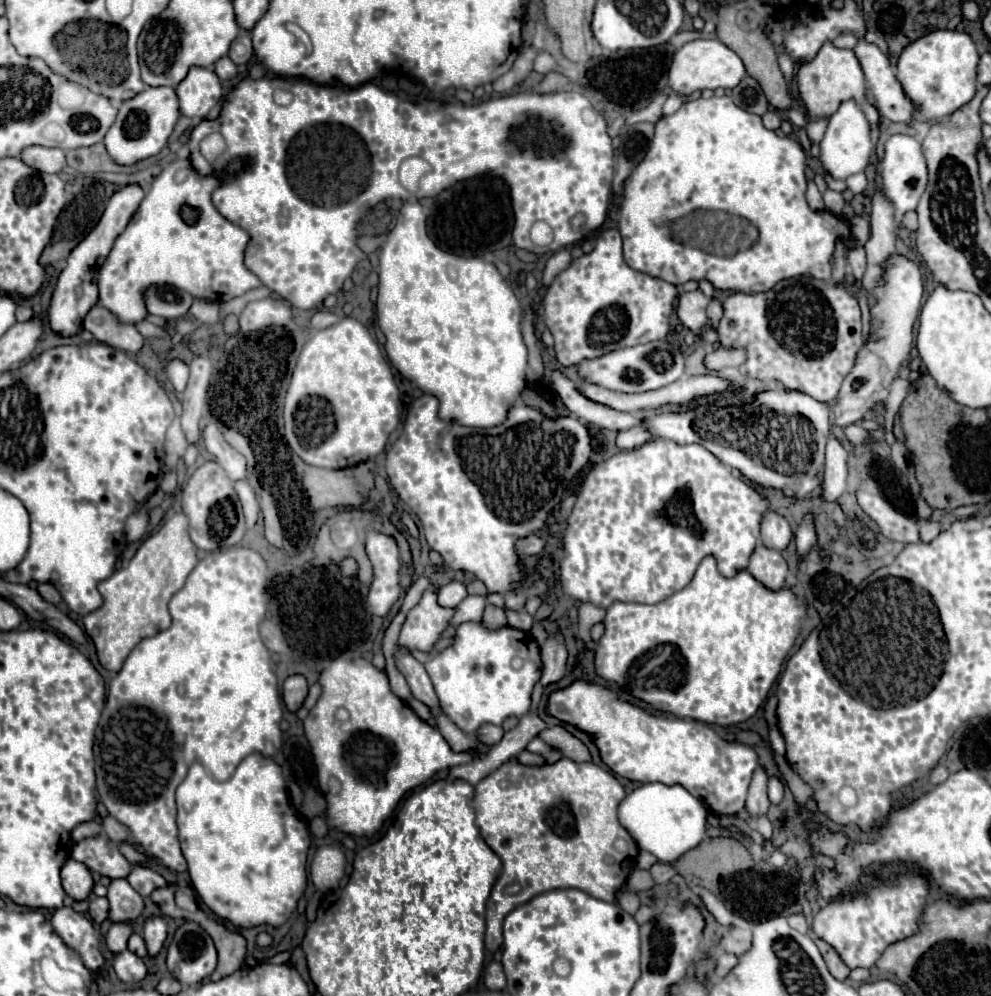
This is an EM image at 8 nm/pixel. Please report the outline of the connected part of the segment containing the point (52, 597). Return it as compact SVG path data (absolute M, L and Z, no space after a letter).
M40 584L38 586L38 594L46 600L46 602L50 602L50 604L60 604L60 592L52 586L52 584Z

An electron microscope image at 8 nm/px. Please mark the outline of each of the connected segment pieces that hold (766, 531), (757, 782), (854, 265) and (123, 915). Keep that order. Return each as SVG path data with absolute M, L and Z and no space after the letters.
M766 512L764 520L762 520L760 542L766 548L774 548L774 550L782 552L788 548L790 540L792 540L792 530L790 530L786 518L776 512Z
M762 766L756 768L752 782L750 782L750 790L748 790L748 798L746 798L746 810L750 816L766 816L770 808L770 798L768 798L768 774Z
M856 246L848 252L848 266L854 272L854 276L858 280L862 280L864 272L866 272L866 252L864 252L862 246Z
M112 880L108 886L110 920L112 922L136 922L144 912L144 898L128 884L128 880Z

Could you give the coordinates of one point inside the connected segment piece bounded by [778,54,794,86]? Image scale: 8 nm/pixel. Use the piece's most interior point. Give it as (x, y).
(786, 66)

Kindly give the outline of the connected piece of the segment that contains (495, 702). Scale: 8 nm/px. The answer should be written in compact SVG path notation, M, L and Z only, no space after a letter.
M466 622L458 626L456 640L450 648L440 652L434 660L426 662L426 672L434 684L442 712L464 732L476 736L482 724L502 724L508 716L524 716L530 710L534 684L542 676L540 648L530 632L520 632L514 628L500 628L496 632L486 630L482 624Z

